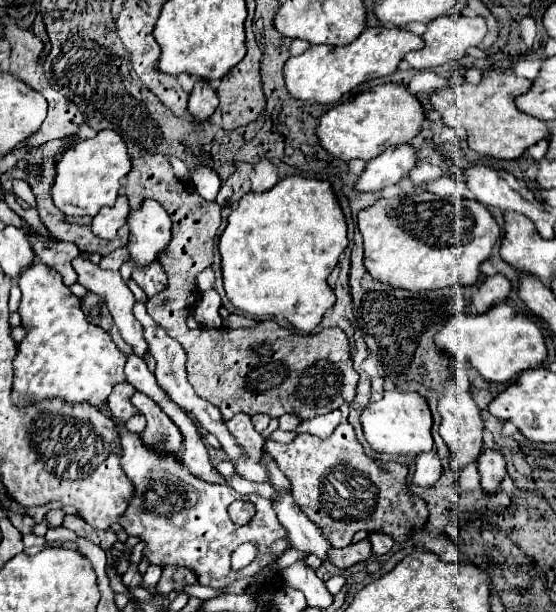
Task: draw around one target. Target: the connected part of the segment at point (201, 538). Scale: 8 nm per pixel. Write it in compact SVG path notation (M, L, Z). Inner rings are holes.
M117 422L117 432L121 440L121 468L133 482L133 498L127 510L119 516L121 528L139 536L147 546L143 548L143 556L149 564L163 566L183 566L189 568L201 586L211 588L227 588L235 580L253 578L261 572L267 572L267 582L263 586L265 592L275 594L279 590L277 578L277 558L269 548L273 542L287 538L287 530L279 524L271 502L261 498L259 494L237 494L233 488L225 484L211 484L197 476L193 476L177 456L159 454L153 448L147 448L141 442L137 432L129 432L125 422ZM235 500L251 500L257 506L255 518L247 526L237 526L231 522L227 508ZM245 542L255 542L259 546L257 558L251 566L241 570L231 568L231 554L237 546Z

